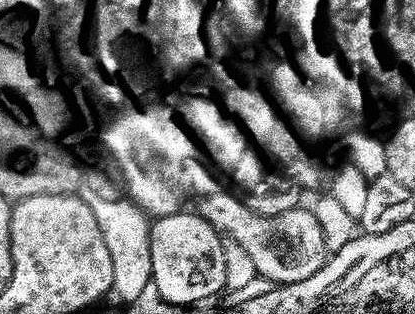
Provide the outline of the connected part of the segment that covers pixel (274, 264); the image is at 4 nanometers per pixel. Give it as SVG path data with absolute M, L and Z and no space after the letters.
M221 189L217 193L202 195L195 203L195 211L211 228L226 238L235 240L252 258L256 274L273 285L287 286L305 281L321 269L329 258L324 231L315 213L305 207L294 207L283 214L254 214L245 206L238 194Z

